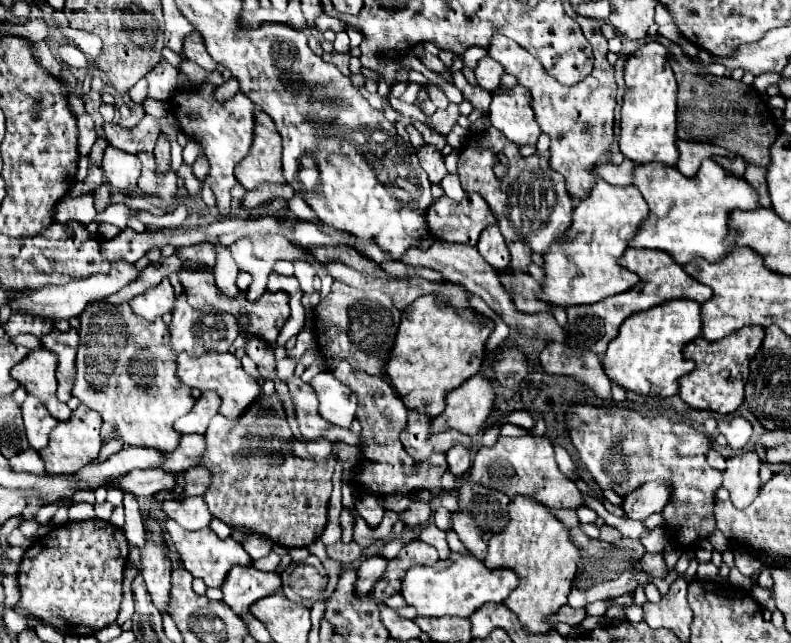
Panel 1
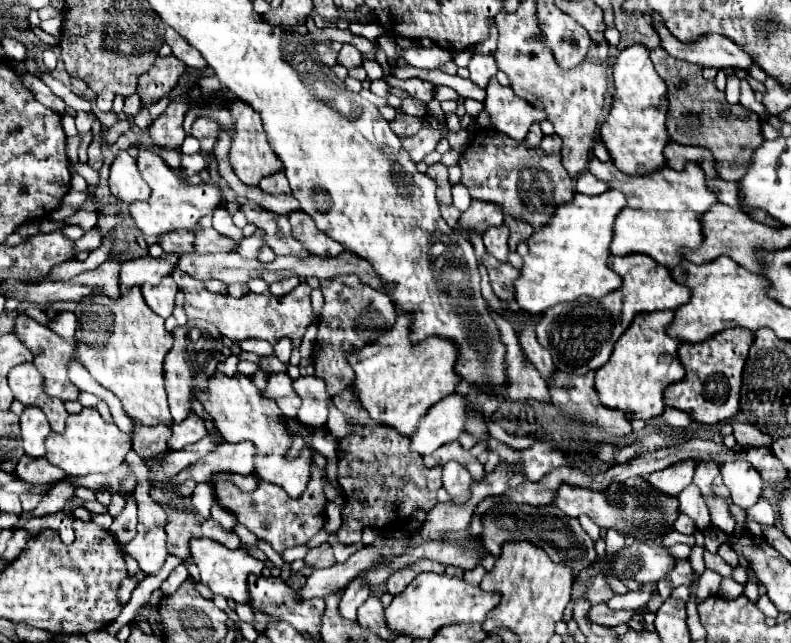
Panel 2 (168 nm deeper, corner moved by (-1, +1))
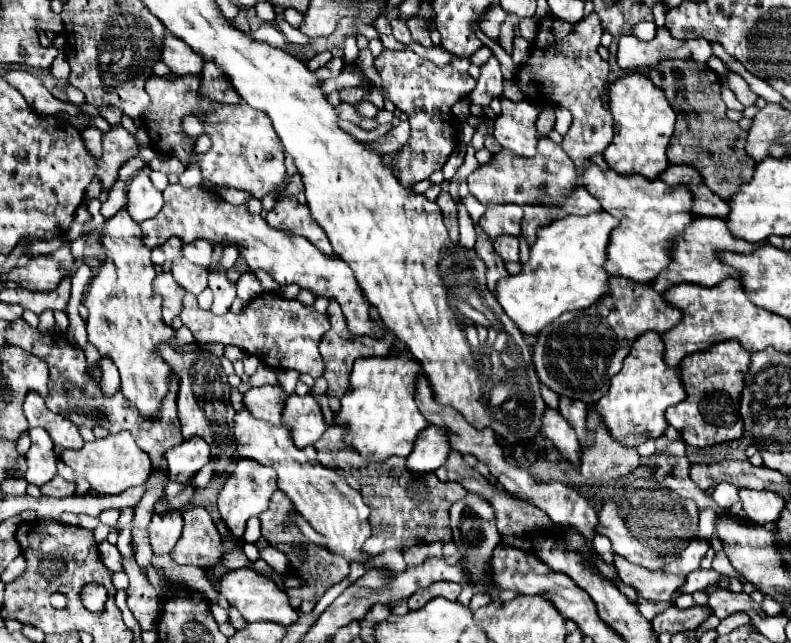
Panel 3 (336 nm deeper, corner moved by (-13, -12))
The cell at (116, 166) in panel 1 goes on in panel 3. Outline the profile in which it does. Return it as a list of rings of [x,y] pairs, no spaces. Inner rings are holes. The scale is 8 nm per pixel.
[[[142,171],[136,173],[134,179],[130,181],[126,197],[128,197],[126,209],[136,223],[156,217],[158,211],[162,209],[162,203],[164,203],[162,193],[152,185],[150,177]]]

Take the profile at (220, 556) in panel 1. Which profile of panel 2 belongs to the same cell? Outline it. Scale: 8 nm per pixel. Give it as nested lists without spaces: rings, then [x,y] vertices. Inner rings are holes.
[[[208,538],[192,540],[190,542],[190,554],[194,564],[200,570],[200,582],[206,584],[214,594],[220,594],[224,598],[230,598],[238,604],[250,604],[250,594],[248,594],[248,574],[260,576],[264,570],[264,564],[252,556],[248,556],[246,550],[236,548],[230,550],[218,542],[212,542]]]

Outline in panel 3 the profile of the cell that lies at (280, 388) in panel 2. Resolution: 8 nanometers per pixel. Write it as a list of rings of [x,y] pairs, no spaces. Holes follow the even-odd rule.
[[[280,385],[252,387],[244,393],[244,405],[250,409],[250,413],[256,419],[268,421],[272,425],[282,425],[282,413],[284,413],[286,399],[288,397]]]

